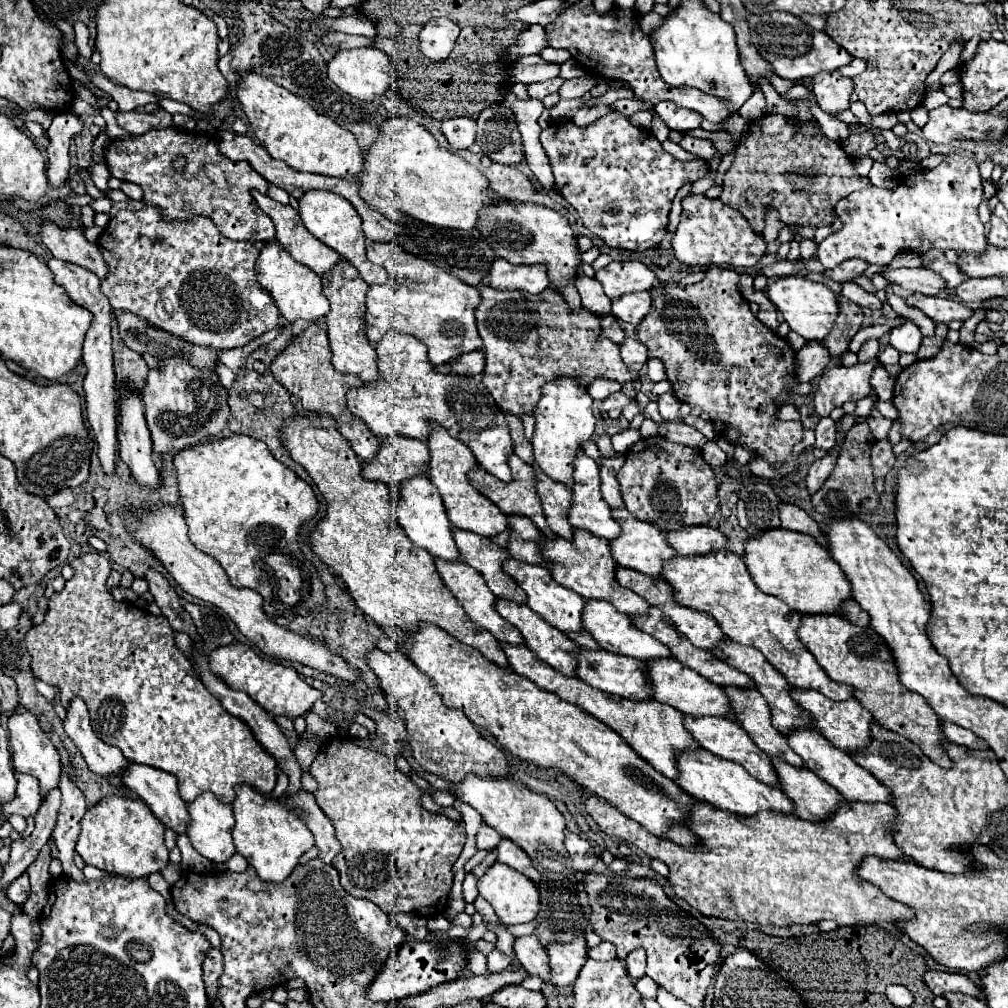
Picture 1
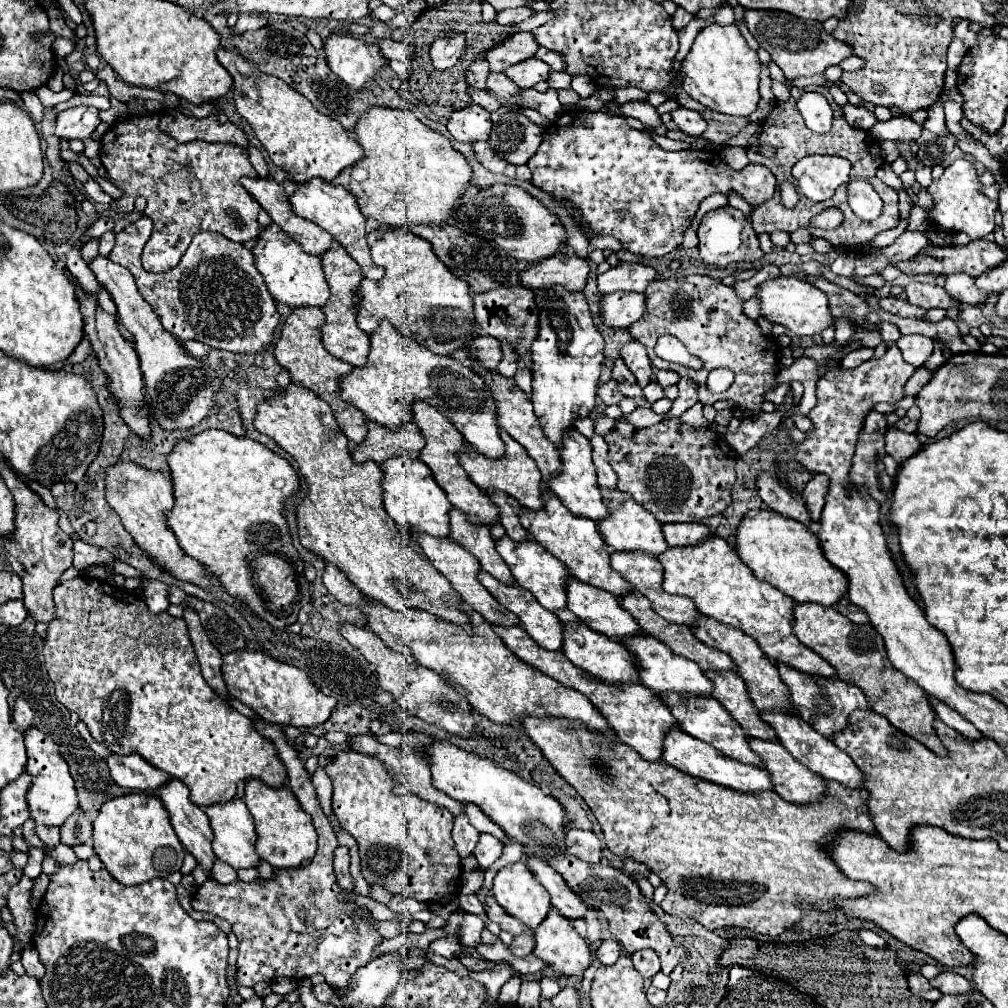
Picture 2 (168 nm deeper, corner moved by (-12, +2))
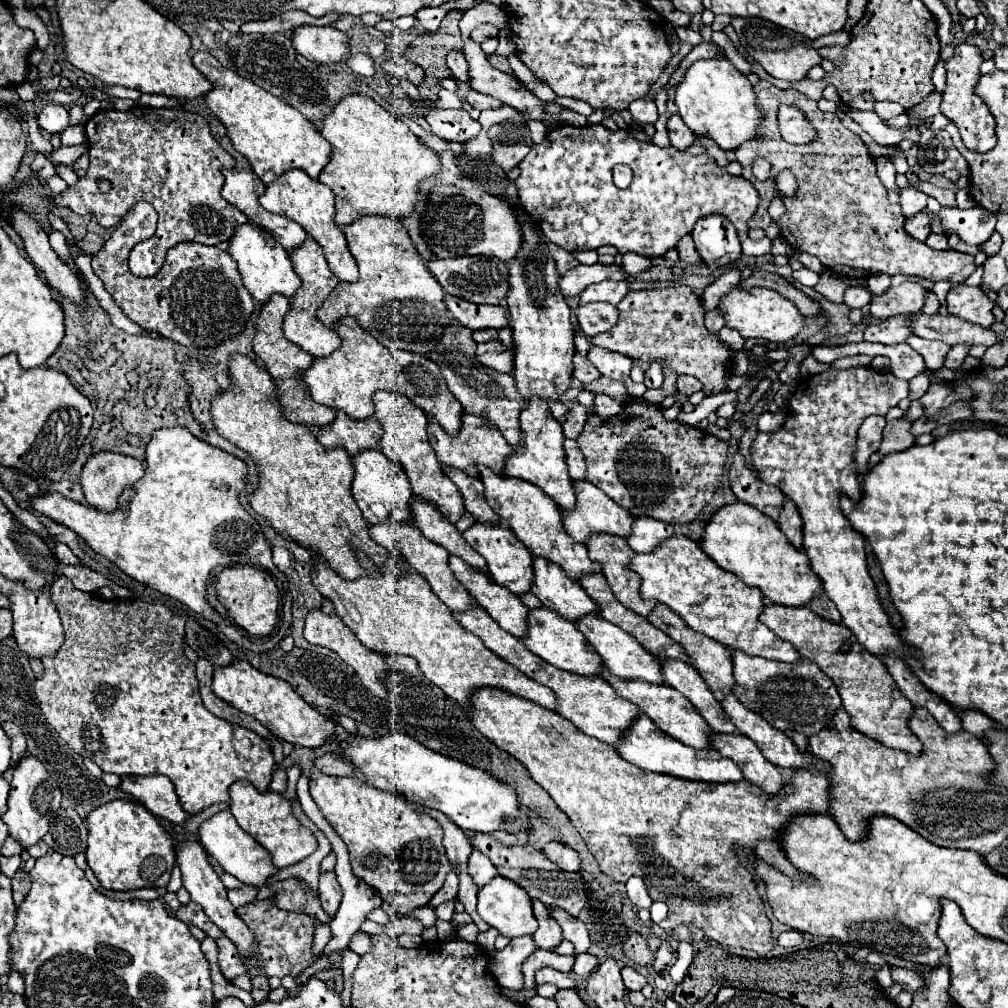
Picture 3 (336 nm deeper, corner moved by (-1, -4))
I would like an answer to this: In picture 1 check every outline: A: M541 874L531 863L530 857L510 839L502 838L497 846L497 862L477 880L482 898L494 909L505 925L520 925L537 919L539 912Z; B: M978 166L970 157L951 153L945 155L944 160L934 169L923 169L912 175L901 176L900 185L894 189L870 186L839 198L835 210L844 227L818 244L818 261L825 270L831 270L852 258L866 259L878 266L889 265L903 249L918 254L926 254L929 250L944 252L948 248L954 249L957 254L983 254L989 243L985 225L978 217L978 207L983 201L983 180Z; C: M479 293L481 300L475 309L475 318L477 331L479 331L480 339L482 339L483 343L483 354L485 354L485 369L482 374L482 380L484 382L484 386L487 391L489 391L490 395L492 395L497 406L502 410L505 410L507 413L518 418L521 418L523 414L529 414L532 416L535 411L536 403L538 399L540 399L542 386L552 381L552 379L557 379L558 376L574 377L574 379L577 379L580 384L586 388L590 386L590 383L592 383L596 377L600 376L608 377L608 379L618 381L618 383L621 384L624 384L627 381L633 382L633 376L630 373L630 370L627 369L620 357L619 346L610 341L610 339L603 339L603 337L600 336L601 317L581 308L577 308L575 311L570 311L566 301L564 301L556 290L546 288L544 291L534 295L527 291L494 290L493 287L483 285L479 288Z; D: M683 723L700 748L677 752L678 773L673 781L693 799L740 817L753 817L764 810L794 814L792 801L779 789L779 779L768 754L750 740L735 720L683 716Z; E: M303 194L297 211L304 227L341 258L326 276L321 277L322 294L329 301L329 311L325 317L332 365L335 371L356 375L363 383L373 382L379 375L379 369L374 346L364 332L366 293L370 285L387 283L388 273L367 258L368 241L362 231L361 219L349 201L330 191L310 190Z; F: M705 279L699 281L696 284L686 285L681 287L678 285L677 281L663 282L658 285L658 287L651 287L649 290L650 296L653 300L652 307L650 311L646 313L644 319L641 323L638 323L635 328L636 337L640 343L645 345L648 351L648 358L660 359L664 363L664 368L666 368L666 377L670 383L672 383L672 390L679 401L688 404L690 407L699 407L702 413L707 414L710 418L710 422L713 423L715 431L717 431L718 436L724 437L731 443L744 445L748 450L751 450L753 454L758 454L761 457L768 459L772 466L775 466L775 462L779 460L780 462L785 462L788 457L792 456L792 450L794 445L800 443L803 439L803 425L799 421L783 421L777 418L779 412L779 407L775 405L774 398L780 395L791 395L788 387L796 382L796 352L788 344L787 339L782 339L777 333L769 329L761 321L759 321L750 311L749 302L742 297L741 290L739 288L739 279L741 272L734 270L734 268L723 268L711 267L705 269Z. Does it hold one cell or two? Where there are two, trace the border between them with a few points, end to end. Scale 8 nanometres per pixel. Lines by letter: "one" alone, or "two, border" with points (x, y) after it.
A: two, border (497, 862), (503, 862), (507, 866), (519, 870), (537, 887)
B: one
C: one
D: two, border (700, 748), (705, 748), (717, 756), (739, 763), (755, 778), (778, 788)
E: two, border (341, 260), (347, 260), (369, 285)
F: one

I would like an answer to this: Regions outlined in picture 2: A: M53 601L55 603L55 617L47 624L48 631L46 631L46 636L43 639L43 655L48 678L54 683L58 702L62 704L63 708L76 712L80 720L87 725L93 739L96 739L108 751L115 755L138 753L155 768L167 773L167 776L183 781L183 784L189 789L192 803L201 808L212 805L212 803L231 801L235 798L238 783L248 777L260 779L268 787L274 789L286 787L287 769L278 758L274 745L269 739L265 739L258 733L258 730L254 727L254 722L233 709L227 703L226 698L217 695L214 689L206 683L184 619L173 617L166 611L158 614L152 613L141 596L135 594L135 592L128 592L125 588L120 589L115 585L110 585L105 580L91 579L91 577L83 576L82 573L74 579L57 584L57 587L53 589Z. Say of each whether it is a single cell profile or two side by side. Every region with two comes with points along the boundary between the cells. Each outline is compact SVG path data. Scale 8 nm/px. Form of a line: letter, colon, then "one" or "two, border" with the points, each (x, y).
A: one

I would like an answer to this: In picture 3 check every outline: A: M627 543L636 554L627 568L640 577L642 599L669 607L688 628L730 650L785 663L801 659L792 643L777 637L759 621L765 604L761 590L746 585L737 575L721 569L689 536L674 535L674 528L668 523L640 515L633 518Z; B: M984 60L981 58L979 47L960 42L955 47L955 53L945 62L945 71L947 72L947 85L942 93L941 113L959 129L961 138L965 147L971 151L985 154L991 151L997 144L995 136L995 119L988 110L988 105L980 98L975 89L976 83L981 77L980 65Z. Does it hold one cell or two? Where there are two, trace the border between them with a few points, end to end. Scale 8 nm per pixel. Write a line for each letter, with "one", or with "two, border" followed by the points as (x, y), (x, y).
A: two, border (673, 535), (665, 538), (650, 551), (638, 552), (636, 554)
B: one

